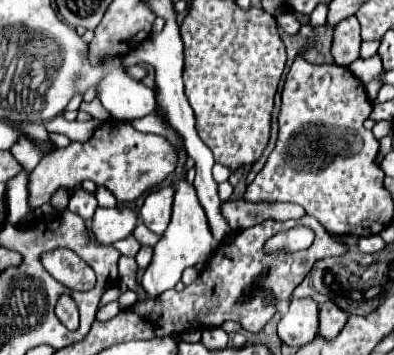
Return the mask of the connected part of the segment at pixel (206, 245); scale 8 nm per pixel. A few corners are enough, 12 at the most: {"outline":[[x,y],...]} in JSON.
{"outline":[[177,164],[171,224],[143,274],[149,298],[175,288],[187,266],[219,246],[193,184]]}

